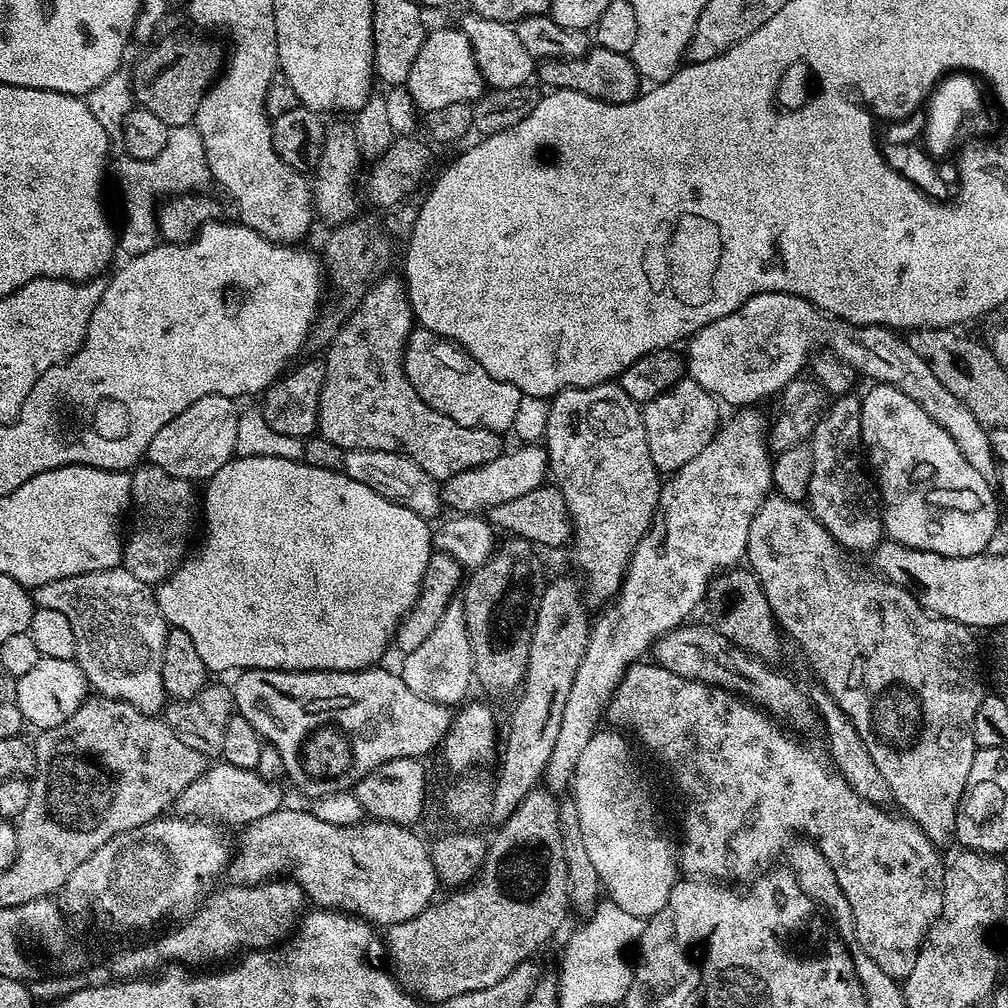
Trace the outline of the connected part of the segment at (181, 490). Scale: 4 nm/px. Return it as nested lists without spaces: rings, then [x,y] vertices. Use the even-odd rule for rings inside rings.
[[[144,462],[131,473],[132,503],[134,511],[132,516],[132,529],[127,529],[126,539],[122,544],[122,564],[134,578],[138,578],[149,586],[158,586],[167,580],[189,555],[188,539],[192,536],[192,527],[198,524],[198,492],[195,492],[193,481],[184,480],[181,476],[158,474],[153,464]]]

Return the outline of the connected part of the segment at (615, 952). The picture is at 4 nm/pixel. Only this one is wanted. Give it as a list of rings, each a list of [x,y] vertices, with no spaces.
[[[604,898],[585,920],[588,921],[569,938],[564,957],[560,960],[560,1003],[564,1006],[580,1003],[612,1004],[615,1000],[617,1003],[618,998],[628,992],[632,981],[630,960],[624,957],[624,944],[620,940],[639,941],[644,933],[645,917],[629,914],[613,900]]]

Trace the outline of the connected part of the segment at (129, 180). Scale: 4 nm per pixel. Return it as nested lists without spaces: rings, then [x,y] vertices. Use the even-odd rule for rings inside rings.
[[[194,124],[186,126],[172,127],[168,129],[166,136],[165,149],[161,151],[156,158],[152,159],[136,159],[133,156],[124,154],[122,158],[116,162],[116,170],[122,188],[122,198],[124,200],[124,210],[126,218],[124,220],[124,228],[120,230],[118,236],[118,246],[121,253],[127,257],[137,256],[146,253],[156,247],[159,241],[159,228],[156,220],[156,207],[163,198],[174,195],[181,195],[189,191],[199,191],[206,182],[211,181],[209,174],[209,164],[206,158],[205,146],[202,143],[202,136]]]

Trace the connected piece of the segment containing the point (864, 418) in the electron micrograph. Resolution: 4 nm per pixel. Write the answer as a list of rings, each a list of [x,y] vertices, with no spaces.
[[[873,383],[871,387],[872,389],[868,393],[863,393],[860,402],[860,425],[866,456],[874,469],[874,480],[878,485],[879,499],[882,501],[882,519],[887,539],[896,540],[900,544],[918,550],[930,550],[934,554],[942,554],[950,558],[966,558],[987,553],[989,551],[988,543],[991,542],[992,535],[996,532],[996,523],[1000,520],[999,514],[996,513],[998,496],[993,485],[988,484],[986,478],[982,478],[982,474],[978,474],[978,470],[974,470],[974,466],[970,466],[970,462],[966,462],[966,458],[962,458],[962,450],[958,450],[958,446],[954,446],[954,438],[950,438],[950,434],[946,434],[946,430],[942,430],[942,426],[938,426],[938,422],[934,422],[934,418],[930,418],[930,414],[926,414],[926,410],[922,410],[922,406],[918,406],[918,402],[914,402],[914,398],[906,398],[906,394],[902,394],[902,390],[889,384]]]

